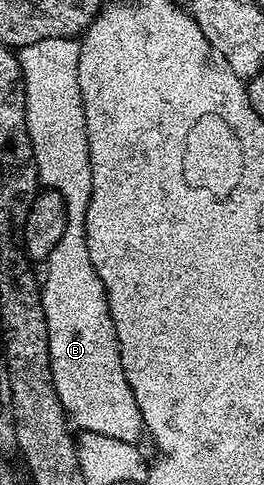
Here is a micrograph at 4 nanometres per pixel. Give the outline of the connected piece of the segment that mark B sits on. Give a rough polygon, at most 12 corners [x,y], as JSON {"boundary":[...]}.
{"boundary":[[80,45],[21,47],[38,181],[64,234],[44,262],[56,396],[137,443],[106,289],[88,256],[92,168]]}

